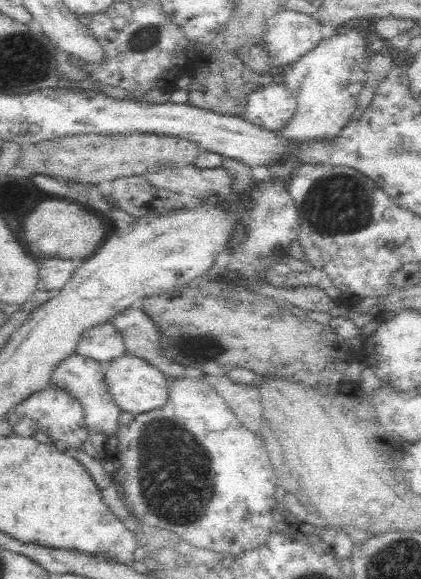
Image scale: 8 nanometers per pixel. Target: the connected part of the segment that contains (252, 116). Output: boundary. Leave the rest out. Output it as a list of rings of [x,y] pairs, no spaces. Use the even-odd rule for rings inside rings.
[[[270,83],[247,95],[245,109],[239,116],[262,129],[279,132],[289,124],[295,113],[295,97],[283,83]]]

